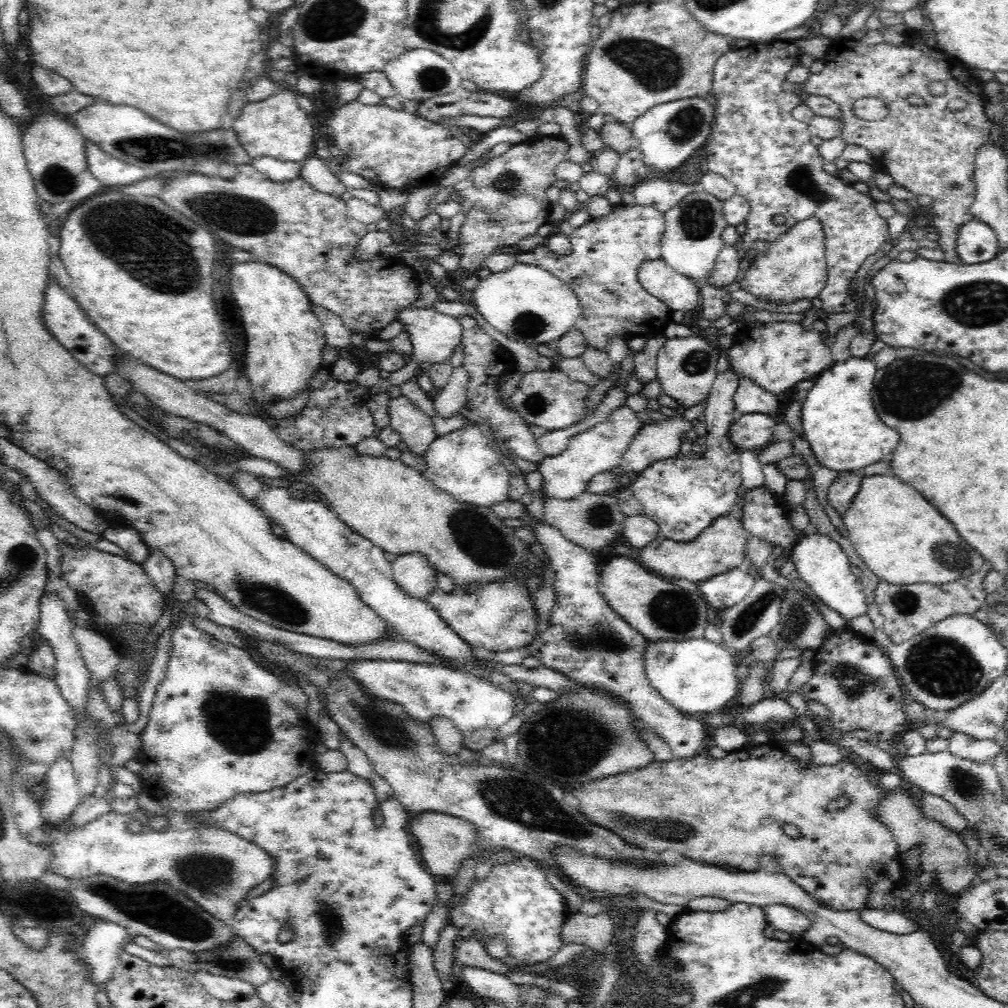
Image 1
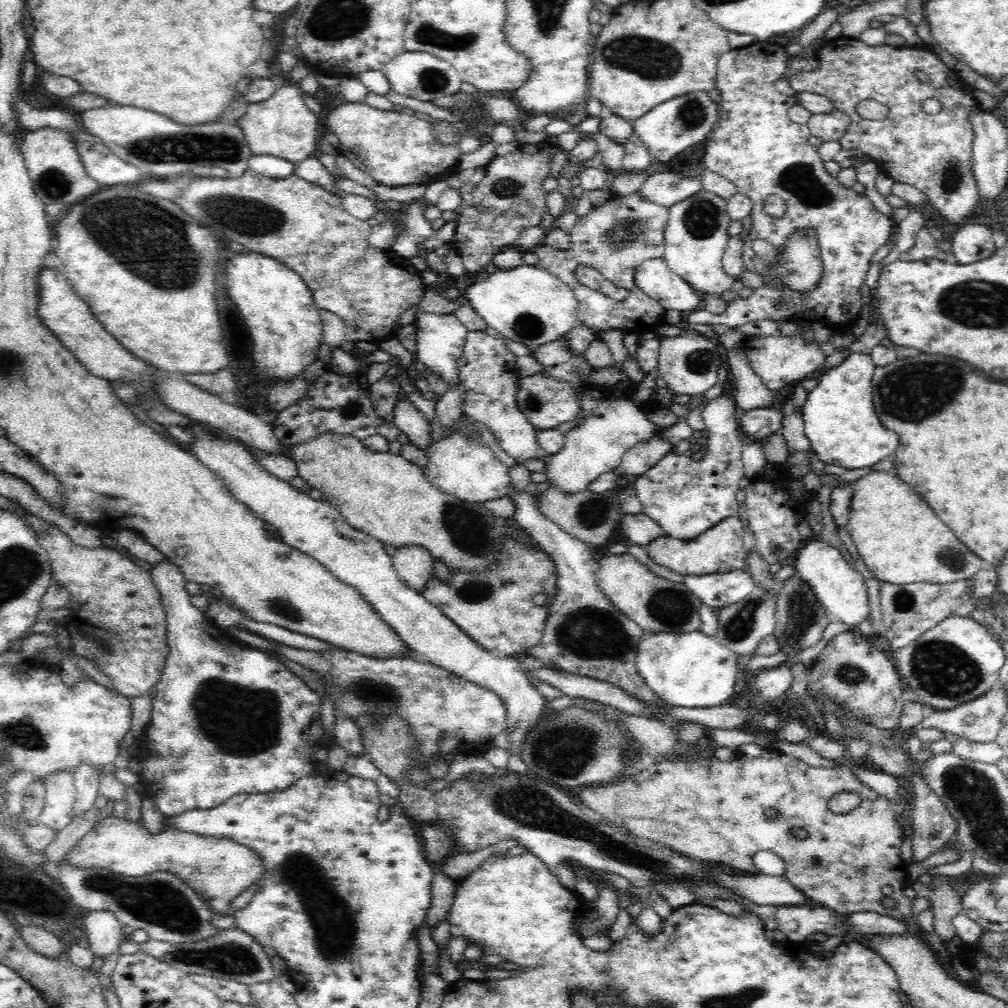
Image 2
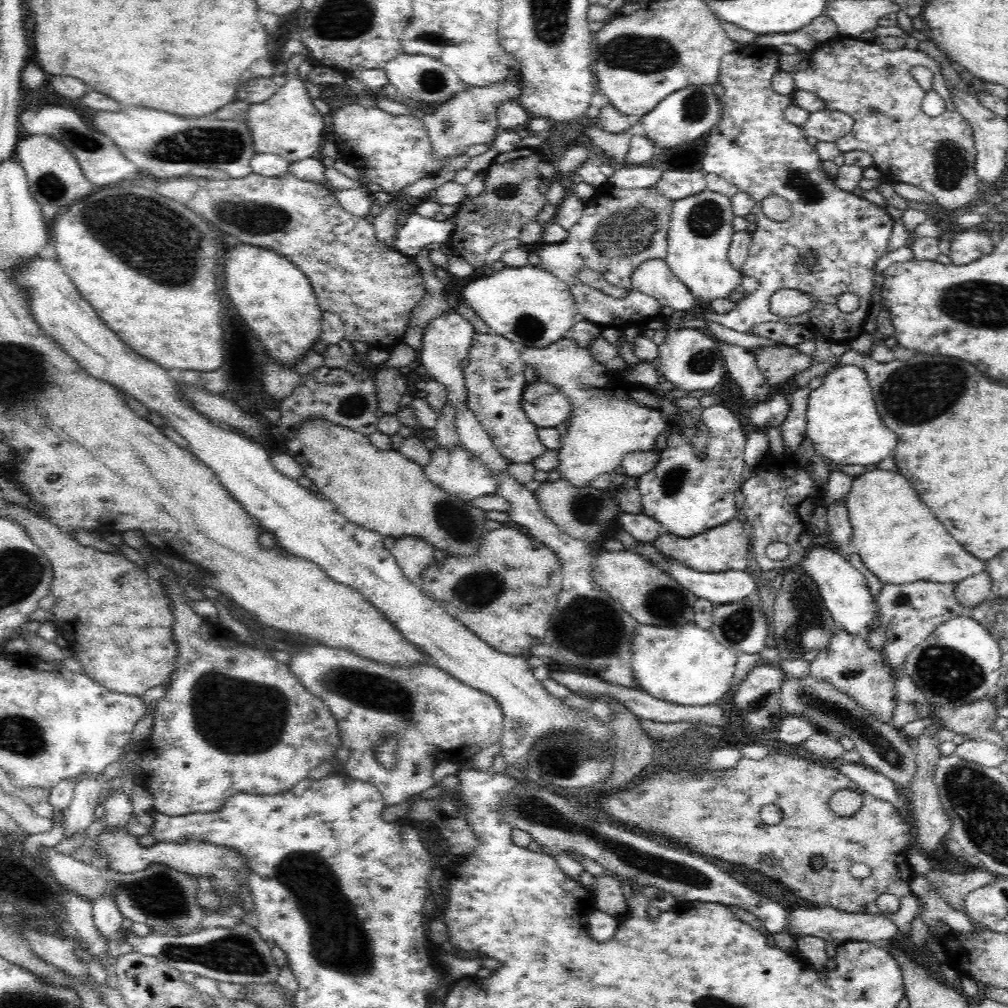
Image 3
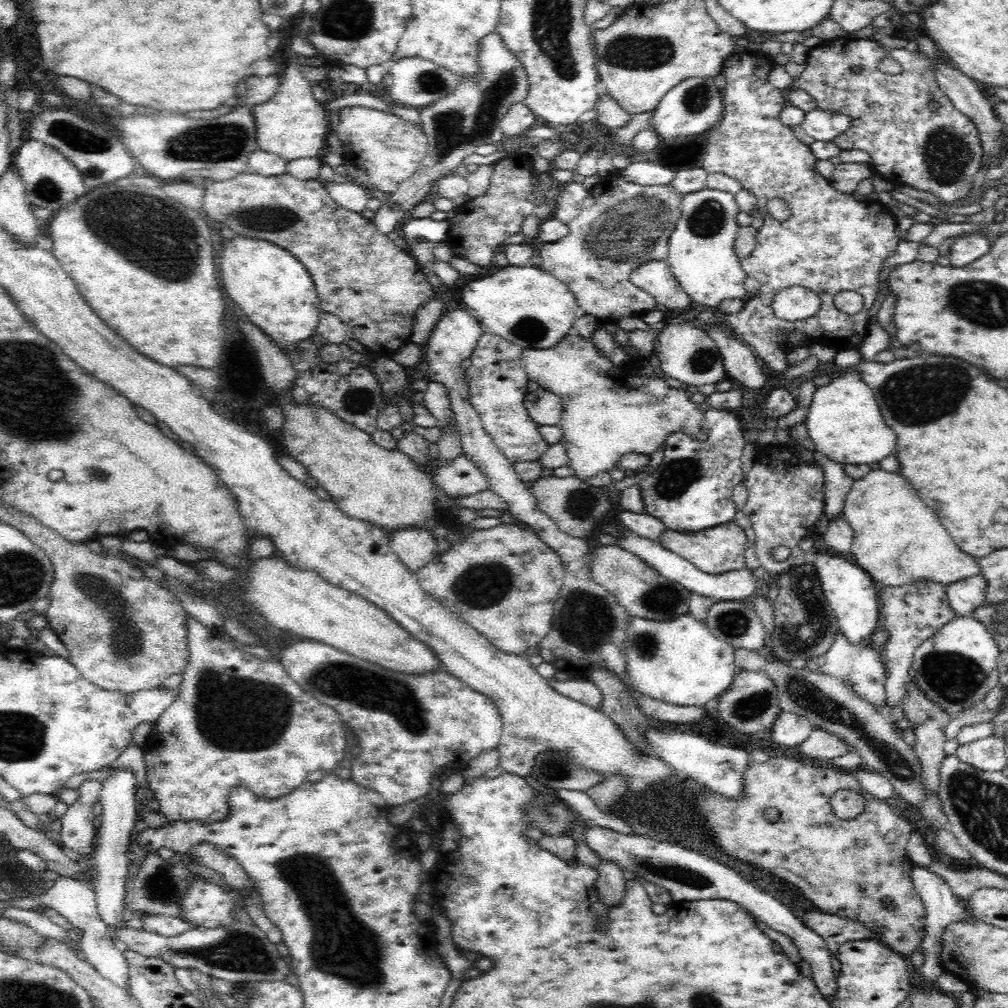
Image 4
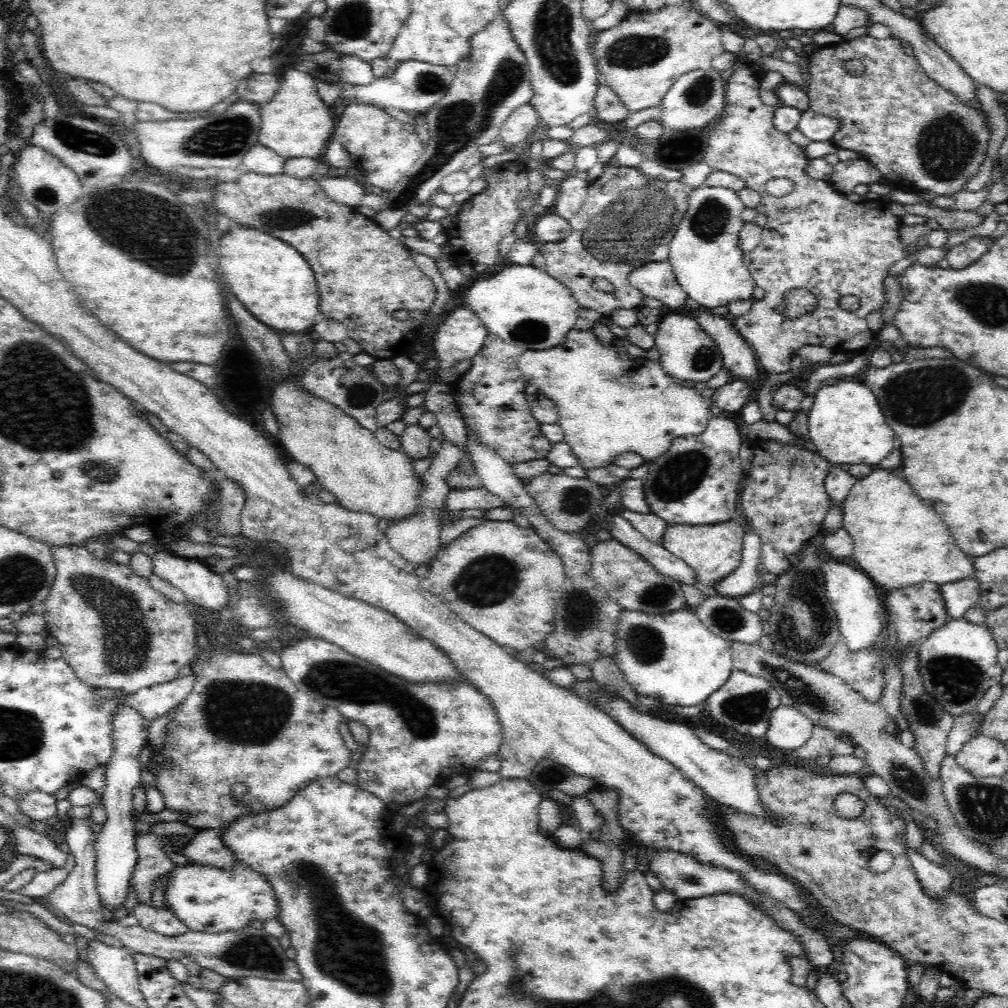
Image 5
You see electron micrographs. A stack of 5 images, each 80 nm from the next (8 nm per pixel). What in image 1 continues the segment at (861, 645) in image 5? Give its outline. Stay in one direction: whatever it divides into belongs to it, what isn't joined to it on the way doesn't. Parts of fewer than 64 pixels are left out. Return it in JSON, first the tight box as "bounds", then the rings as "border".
{"bounds":[787,528,868,623],"border":[[[809,528],[808,532],[802,533],[792,550],[787,552],[787,557],[796,565],[800,579],[808,584],[818,599],[828,608],[838,612],[848,623],[868,610],[866,596],[861,590],[858,577],[850,570],[851,563],[848,561],[848,556],[843,552],[842,546],[832,538]]]}

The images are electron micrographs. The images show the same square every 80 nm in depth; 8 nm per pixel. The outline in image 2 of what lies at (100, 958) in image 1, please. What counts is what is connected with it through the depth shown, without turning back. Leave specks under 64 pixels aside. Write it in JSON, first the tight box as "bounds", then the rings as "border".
{"bounds":[83,909,129,959],"border":[[[106,909],[89,911],[83,926],[96,959],[118,956],[120,944],[129,938],[129,934],[122,931],[123,924],[118,922],[114,912]]]}

